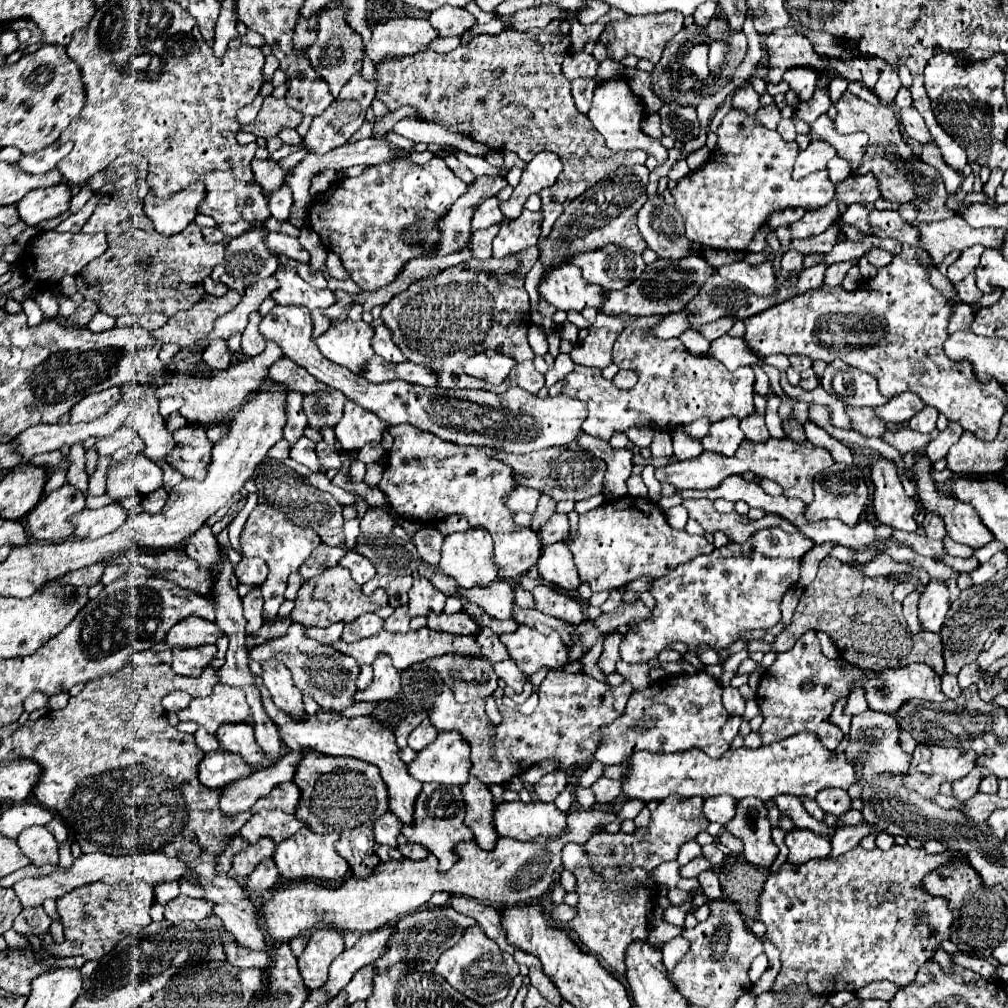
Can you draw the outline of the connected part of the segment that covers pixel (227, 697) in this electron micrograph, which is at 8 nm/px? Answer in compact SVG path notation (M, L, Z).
M217 683L211 695L191 699L189 707L181 709L177 715L179 721L195 721L209 733L215 733L221 723L245 721L249 717L249 705L241 689Z

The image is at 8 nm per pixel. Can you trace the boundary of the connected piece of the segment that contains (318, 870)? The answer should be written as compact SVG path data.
M307 827L299 829L293 837L279 843L277 851L273 855L273 861L275 861L281 877L289 879L289 881L303 881L303 877L311 877L317 881L337 883L337 881L343 881L349 877L349 865L337 853L333 835L317 835L317 833L311 833L311 829L307 829Z

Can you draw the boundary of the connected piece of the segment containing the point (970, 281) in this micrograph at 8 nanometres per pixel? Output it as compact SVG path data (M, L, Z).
M969 273L969 275L967 275L963 281L959 281L955 287L957 287L961 299L963 299L965 303L969 303L969 305L977 303L977 301L983 297L983 293L979 293L979 289L977 289L977 285L975 285L975 275L973 275L973 273Z

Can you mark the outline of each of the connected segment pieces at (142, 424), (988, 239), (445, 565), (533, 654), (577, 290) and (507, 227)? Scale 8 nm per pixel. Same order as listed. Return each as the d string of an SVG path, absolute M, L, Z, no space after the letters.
M129 383L121 387L123 397L133 401L133 411L125 419L125 425L133 427L145 441L145 455L149 459L165 461L171 449L175 449L173 435L165 429L165 419L157 413L157 397L155 393L143 393L143 387L137 383Z
M951 217L939 223L915 221L915 227L921 235L921 249L931 255L935 265L939 265L939 261L951 251L963 251L973 245L1001 249L1007 239L1005 229L973 229L967 223L959 223L959 217Z
M471 527L467 531L451 533L443 541L443 557L439 561L439 567L449 577L453 577L463 589L471 589L477 585L485 587L497 579L497 569L495 569L495 565L491 565L491 551L493 551L493 541L491 541L491 535L487 533L487 529L483 529L483 527L479 527L479 529Z
M519 625L517 631L501 635L501 641L527 677L543 665L561 669L567 663L567 645L561 641L559 633L541 635L537 629L529 629L529 625Z
M571 263L551 267L539 283L539 297L561 311L583 311L585 307L601 307L603 289L589 285L581 277L581 269Z
M523 209L517 219L505 223L493 239L493 257L505 257L531 245L537 245L537 239L541 235L541 219L541 211L533 213Z

